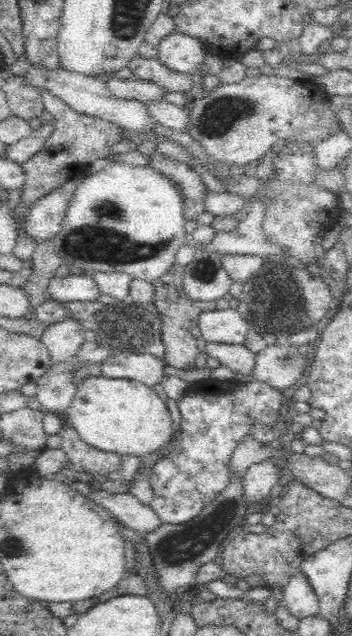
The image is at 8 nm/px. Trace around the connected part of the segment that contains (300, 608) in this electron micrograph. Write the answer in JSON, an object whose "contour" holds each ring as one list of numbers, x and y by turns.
{"contour":[[296,570,296,574,288,580,288,584,283,588,283,595,284,605,294,618,300,620,319,614,318,598,302,571]]}

